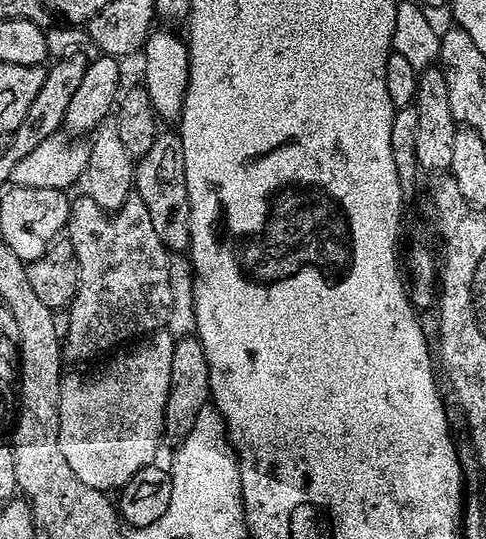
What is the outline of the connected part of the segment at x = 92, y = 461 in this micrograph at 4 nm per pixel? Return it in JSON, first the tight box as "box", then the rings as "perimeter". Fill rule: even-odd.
{"box":[60,330,176,493],"perimeter":[[[159,330],[143,335],[141,339],[139,344],[131,343],[127,352],[119,351],[119,356],[103,372],[82,377],[78,372],[67,371],[60,386],[60,451],[64,453],[68,466],[72,466],[72,474],[76,474],[84,486],[99,488],[105,493],[109,493],[110,488],[122,489],[132,474],[155,463],[154,455],[164,444],[164,406],[172,382],[172,350],[176,337]]]}

